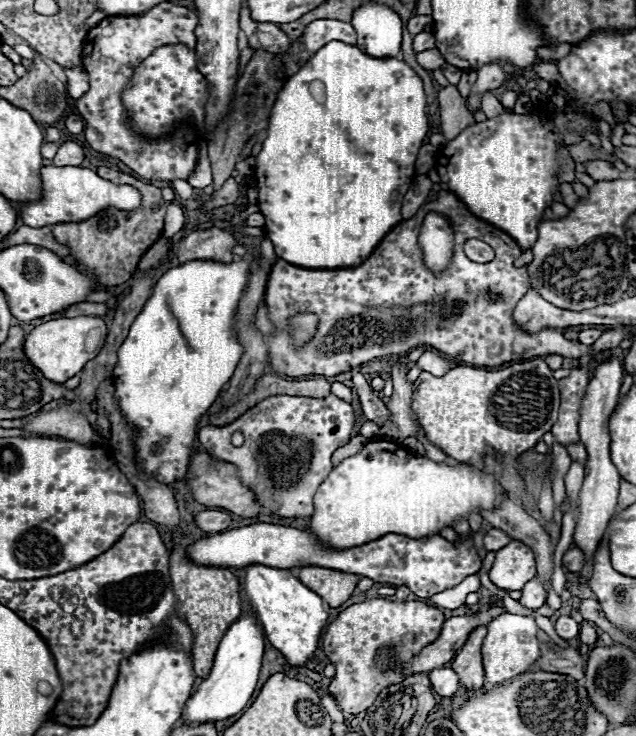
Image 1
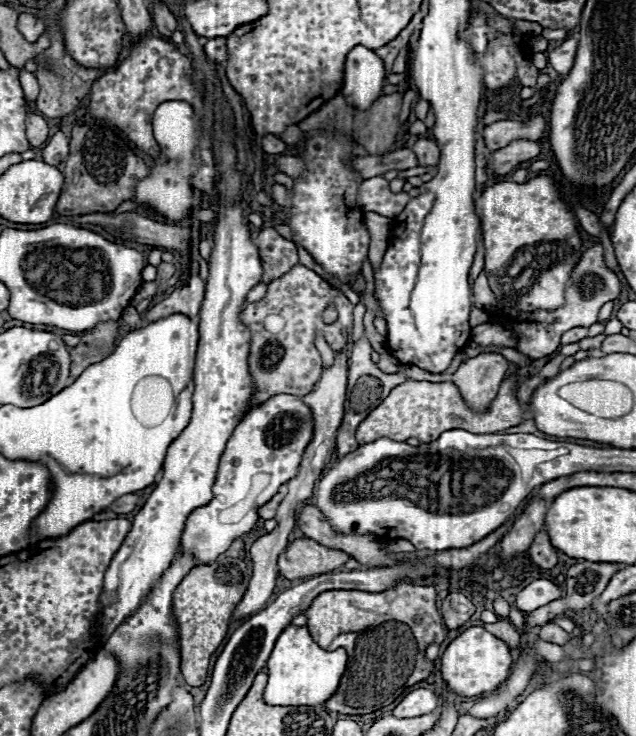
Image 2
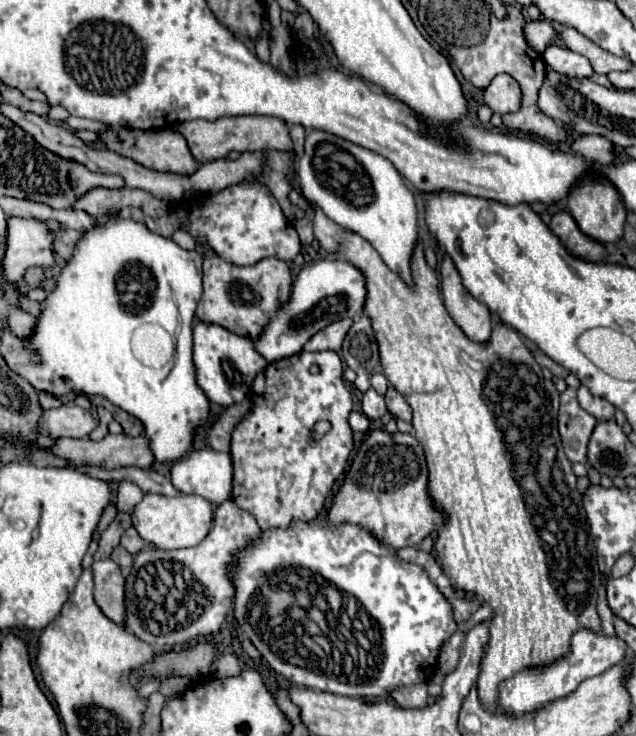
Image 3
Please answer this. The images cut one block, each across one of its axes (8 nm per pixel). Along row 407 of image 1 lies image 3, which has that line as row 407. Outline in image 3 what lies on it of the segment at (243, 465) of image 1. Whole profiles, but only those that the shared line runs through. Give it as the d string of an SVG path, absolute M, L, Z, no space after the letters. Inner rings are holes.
M302 350L302 352L298 352L298 354L290 356L290 358L272 362L272 364L268 364L268 368L266 368L264 372L260 372L260 376L256 376L254 386L252 386L252 392L250 392L250 398L252 398L252 402L254 402L254 410L252 410L248 416L244 416L244 420L236 426L236 430L234 430L234 434L232 434L232 448L230 448L232 462L234 462L232 500L234 500L242 510L250 512L250 514L256 518L256 522L260 524L262 530L270 530L270 528L288 528L294 520L304 520L304 522L314 520L318 514L324 512L326 496L330 494L330 490L332 490L332 486L336 484L336 480L342 476L342 472L344 472L344 468L346 468L346 462L348 462L348 458L350 458L350 452L354 450L354 438L352 438L352 430L350 430L350 426L348 426L348 414L350 414L350 410L352 410L352 396L350 396L350 392L346 390L344 380L342 380L342 360L340 360L340 356L338 356L336 352L332 352L332 350L322 350L322 352L304 352L304 350ZM312 364L316 364L316 366L320 368L318 374L310 374L308 368L310 368ZM318 420L328 420L328 422L332 424L332 428L328 430L328 434L326 434L320 442L312 442L312 440L310 440L310 430L312 430L314 422L318 422Z

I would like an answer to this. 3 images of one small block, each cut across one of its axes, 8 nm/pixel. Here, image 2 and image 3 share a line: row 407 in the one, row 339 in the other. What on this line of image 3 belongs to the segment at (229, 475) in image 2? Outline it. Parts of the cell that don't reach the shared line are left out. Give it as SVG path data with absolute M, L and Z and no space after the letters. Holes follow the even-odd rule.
M318 260L314 264L308 264L302 268L302 272L296 276L292 286L292 300L276 314L276 318L268 324L264 330L264 336L260 340L254 340L256 350L268 360L276 362L282 358L290 358L302 350L306 340L314 336L320 328L342 320L342 318L354 318L364 312L364 304L368 298L366 290L366 276L364 272L346 262L346 260Z

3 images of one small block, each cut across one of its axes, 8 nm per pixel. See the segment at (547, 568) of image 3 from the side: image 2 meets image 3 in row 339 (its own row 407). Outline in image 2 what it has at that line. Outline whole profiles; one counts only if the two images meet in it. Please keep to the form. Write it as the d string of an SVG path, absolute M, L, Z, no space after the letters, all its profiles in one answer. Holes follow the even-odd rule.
M514 378L502 382L498 396L492 400L490 410L484 414L472 412L452 382L404 382L396 386L390 392L390 396L368 414L366 420L360 422L356 430L356 440L358 444L368 444L378 438L392 438L400 442L408 438L418 438L420 442L424 442L424 440L436 440L436 436L440 436L440 432L448 428L464 428L468 432L488 434L518 426L520 422L522 422L522 408L516 400Z

